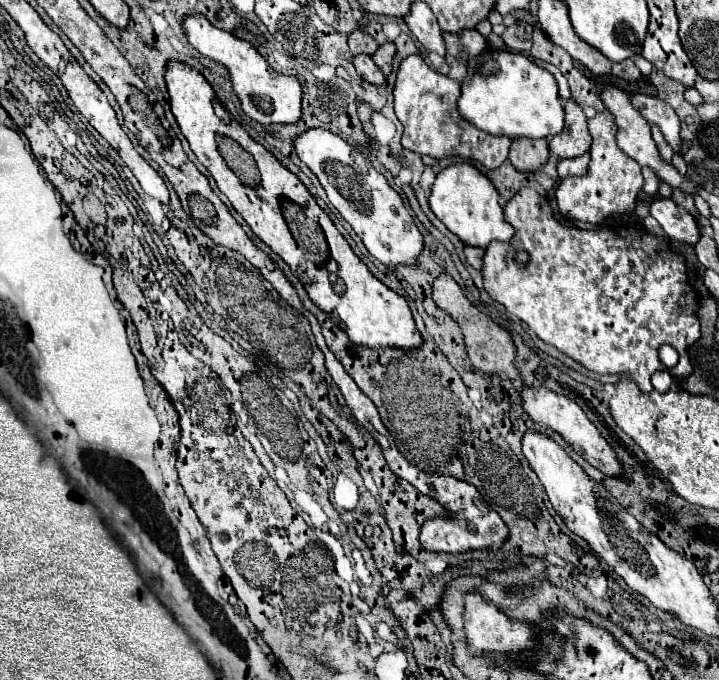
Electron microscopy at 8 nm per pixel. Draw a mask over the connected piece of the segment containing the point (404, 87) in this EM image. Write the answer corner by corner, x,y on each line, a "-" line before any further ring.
420,56
404,58
400,62
394,84
394,112
404,126
402,146
420,156
430,154
438,160
448,156
462,156
468,160
476,160
486,168
498,168
508,158
512,140
508,136
492,136
466,122
456,110
458,96
458,82
428,68

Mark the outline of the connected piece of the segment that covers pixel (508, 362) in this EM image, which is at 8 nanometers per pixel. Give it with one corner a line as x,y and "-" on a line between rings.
440,274
434,282
432,282
432,300
436,302
436,306
440,310
444,310
462,330
462,336
464,336
464,350
468,354
468,360
472,364
472,368
476,370
482,370
482,372
494,372
494,374
500,374
500,376
506,376
506,378
516,378
516,368
514,368
514,344
508,336
508,332
494,324
486,314
482,314
466,296
464,292
460,290
460,286
448,276
448,274

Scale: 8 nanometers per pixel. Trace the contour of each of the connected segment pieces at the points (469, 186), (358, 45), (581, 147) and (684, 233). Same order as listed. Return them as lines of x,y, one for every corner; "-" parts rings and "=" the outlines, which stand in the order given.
468,162
452,164
444,168
440,174
436,174
428,202
436,218
468,246
486,248
494,240
508,242
514,236
514,228
502,216
494,184
=
356,30
356,32
350,34
350,52
354,56
356,54
368,54
368,56
372,56
376,52
376,48
378,48
378,42
370,34
366,34
362,30
=
574,100
564,102
566,126
560,134
550,140
550,152
556,154
586,154
590,150
592,138
586,128
586,116
=
659,198
652,202
650,216
656,218
668,238
676,242
696,246
696,242
700,240
700,230
695,218
671,199

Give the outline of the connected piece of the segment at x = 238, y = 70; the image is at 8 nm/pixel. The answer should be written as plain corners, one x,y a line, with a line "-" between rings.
190,14
182,22
182,30
194,50
198,50
210,62
222,64
228,74
234,92
238,94
240,106
244,114
260,124
294,124
300,120
300,100
302,100
302,86
296,78
278,74
270,70
268,62
258,54
258,50
246,42
236,38
234,34
216,28
204,14

